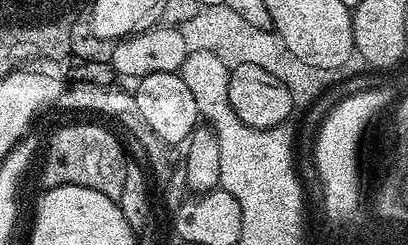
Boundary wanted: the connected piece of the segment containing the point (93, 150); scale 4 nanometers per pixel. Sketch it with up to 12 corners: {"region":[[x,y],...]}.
{"region":[[94,125],[49,135],[44,188],[81,185],[116,201],[129,161]]}

